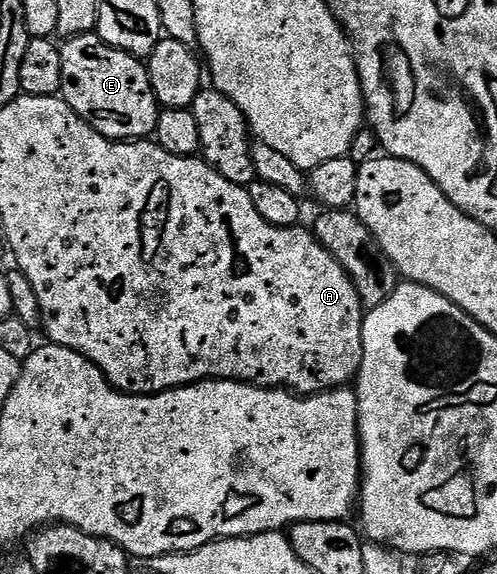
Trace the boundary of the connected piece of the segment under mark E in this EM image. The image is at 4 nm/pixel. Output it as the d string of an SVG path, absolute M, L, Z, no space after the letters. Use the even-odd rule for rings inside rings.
M97 32L85 33L79 37L71 37L61 46L62 51L62 92L63 101L66 101L72 111L76 111L100 135L112 141L132 141L146 139L153 134L160 106L156 95L152 91L150 74L147 66L131 53L114 49L105 45L98 38Z

